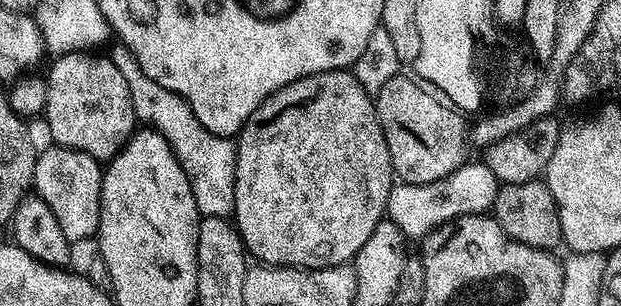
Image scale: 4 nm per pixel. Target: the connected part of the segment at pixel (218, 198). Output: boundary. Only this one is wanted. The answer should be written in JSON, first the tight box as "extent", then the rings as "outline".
{"extent":[109,42,236,217],"outline":[[[115,42],[110,45],[110,48],[109,58],[113,62],[113,66],[117,66],[117,70],[121,70],[121,75],[125,77],[125,86],[129,86],[129,98],[133,98],[133,110],[135,111],[136,121],[142,122],[147,126],[152,126],[156,131],[162,133],[164,138],[169,142],[173,154],[179,159],[181,166],[185,170],[185,174],[189,178],[189,186],[193,190],[193,198],[197,202],[197,210],[200,217],[230,217],[235,211],[236,141],[205,130],[205,126],[201,126],[201,122],[197,122],[197,118],[189,105],[177,94],[173,94],[173,90],[165,90],[165,86],[157,86],[157,82],[153,82],[148,78],[141,70],[141,66],[137,66],[137,58],[133,58],[131,51],[123,44]]]}

